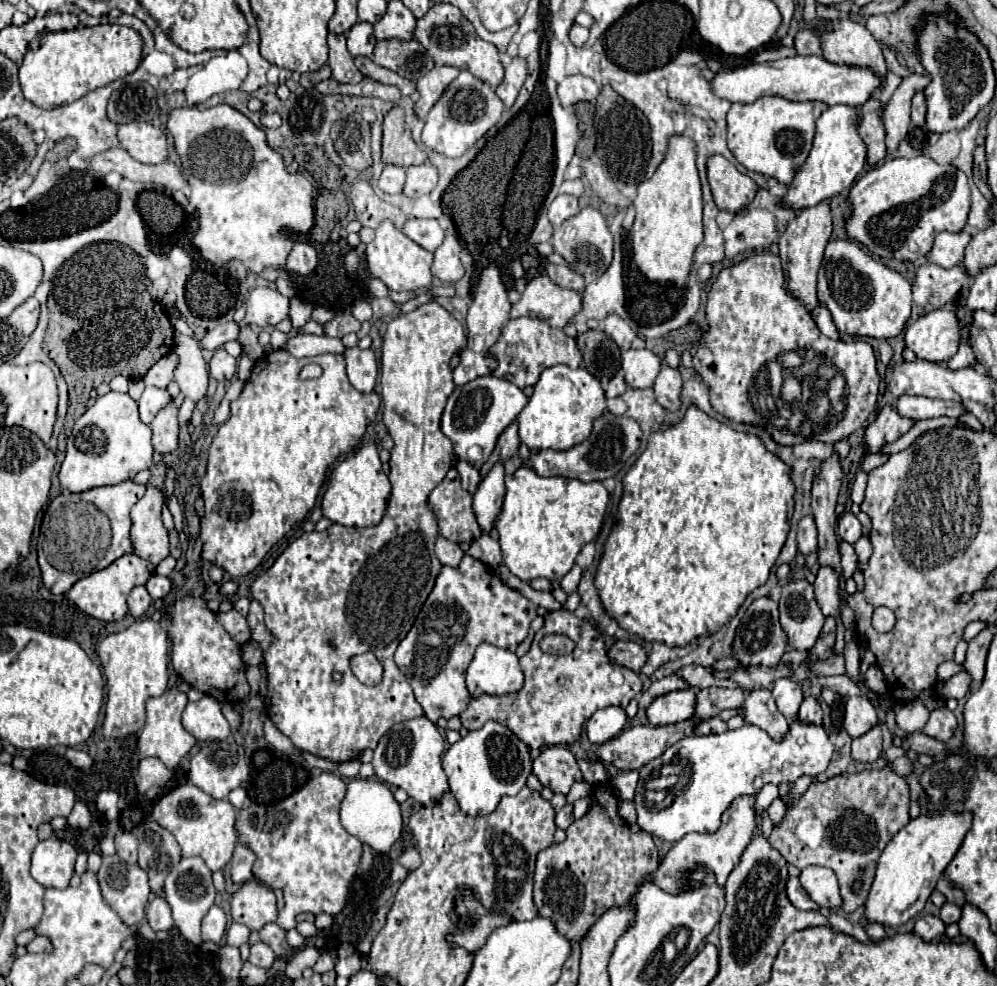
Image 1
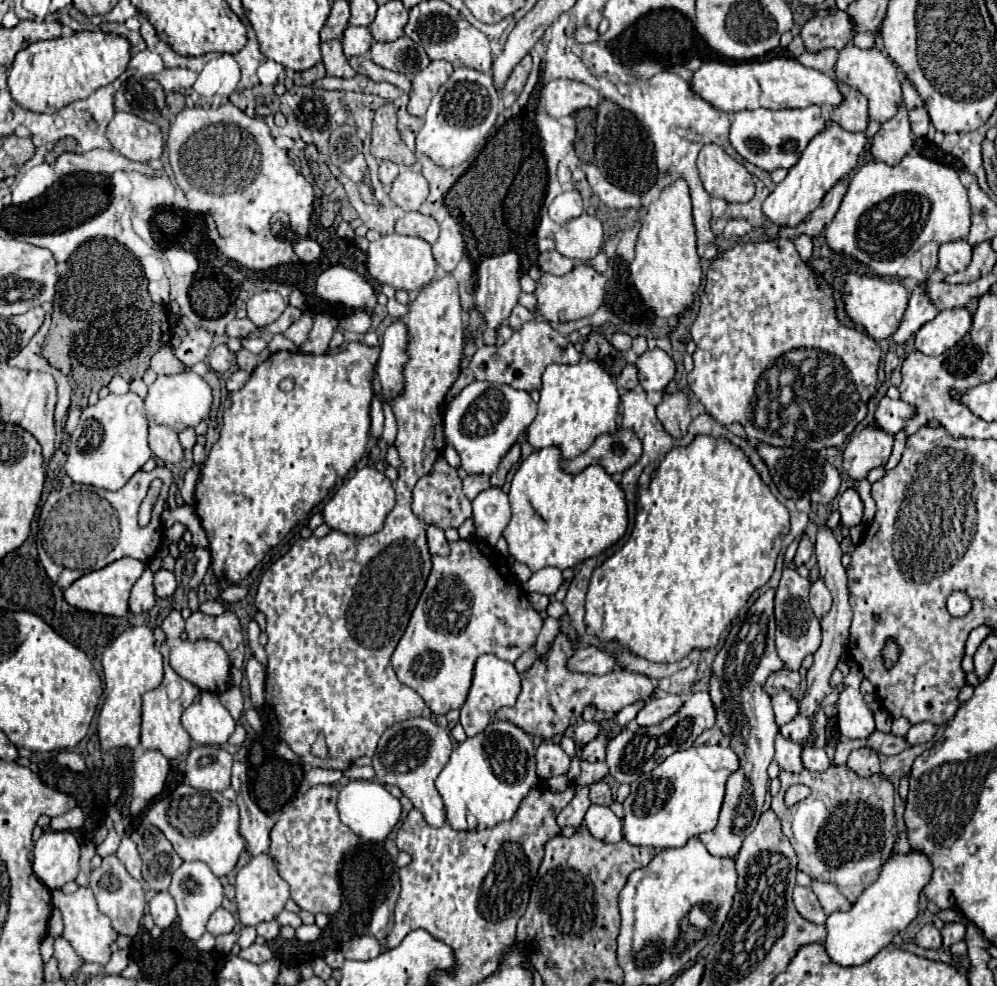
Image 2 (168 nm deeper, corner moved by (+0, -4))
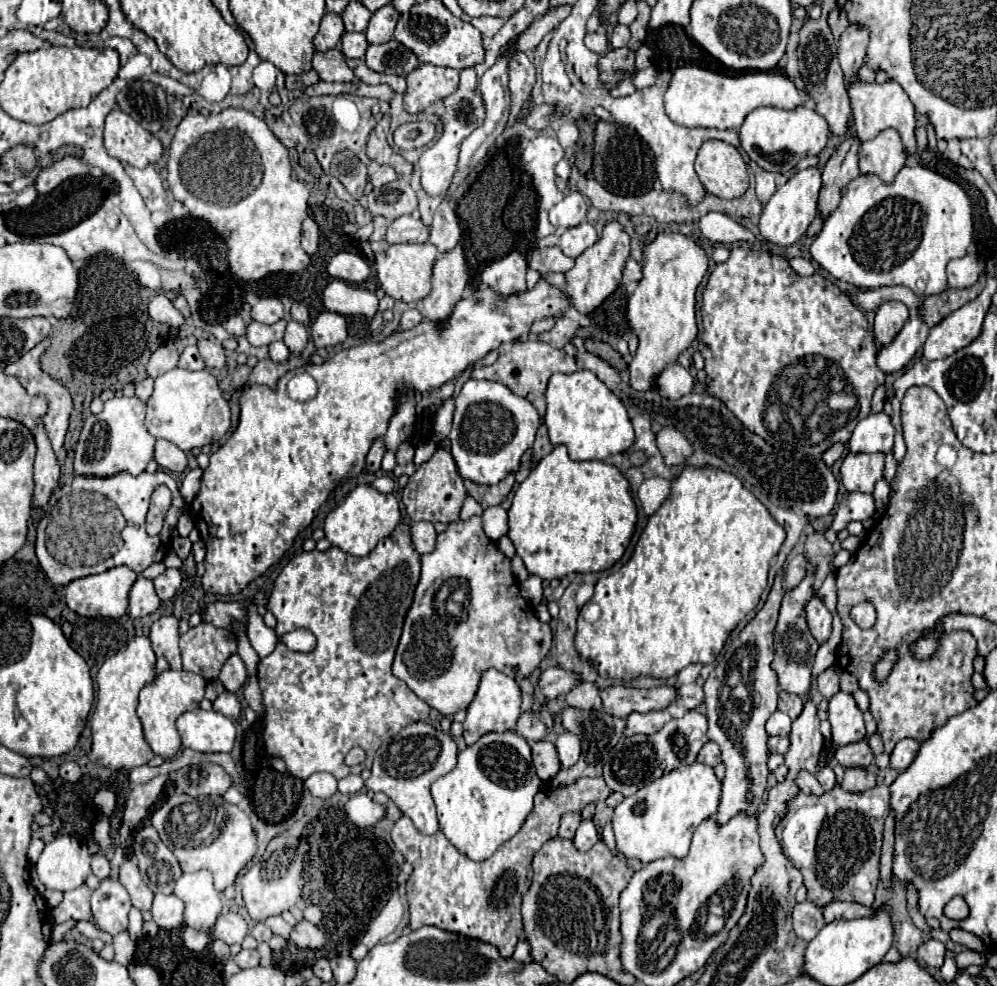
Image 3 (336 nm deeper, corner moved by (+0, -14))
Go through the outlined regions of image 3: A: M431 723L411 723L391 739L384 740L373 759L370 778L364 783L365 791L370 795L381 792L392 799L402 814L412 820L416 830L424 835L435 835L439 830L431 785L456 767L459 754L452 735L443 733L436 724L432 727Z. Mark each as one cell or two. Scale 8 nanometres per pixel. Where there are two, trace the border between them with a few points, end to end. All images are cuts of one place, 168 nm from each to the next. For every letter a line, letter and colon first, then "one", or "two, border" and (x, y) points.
A: one

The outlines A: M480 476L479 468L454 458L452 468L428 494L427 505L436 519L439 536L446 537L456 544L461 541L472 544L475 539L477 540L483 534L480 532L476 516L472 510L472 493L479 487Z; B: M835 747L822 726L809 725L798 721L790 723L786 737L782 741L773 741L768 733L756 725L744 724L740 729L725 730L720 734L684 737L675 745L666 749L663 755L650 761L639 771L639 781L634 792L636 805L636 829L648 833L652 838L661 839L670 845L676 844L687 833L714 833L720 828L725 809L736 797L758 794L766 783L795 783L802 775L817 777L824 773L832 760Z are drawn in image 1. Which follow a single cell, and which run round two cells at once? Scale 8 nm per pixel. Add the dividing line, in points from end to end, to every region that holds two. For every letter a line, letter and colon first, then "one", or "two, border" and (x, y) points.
A: two, border (453, 465), (459, 475), (460, 484), (471, 493)
B: one

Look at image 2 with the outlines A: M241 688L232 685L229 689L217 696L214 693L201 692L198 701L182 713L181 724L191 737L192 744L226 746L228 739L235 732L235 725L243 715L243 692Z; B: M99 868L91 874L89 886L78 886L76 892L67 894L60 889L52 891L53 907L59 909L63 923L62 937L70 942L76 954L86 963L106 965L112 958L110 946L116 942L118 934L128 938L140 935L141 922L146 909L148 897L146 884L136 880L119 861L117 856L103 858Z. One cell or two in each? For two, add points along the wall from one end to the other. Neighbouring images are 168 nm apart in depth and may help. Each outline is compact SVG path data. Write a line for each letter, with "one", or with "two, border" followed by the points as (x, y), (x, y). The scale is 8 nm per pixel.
A: two, border (219, 696), (219, 702), (236, 722)
B: two, border (89, 886), (94, 895), (97, 908), (108, 918), (111, 926), (119, 933)

